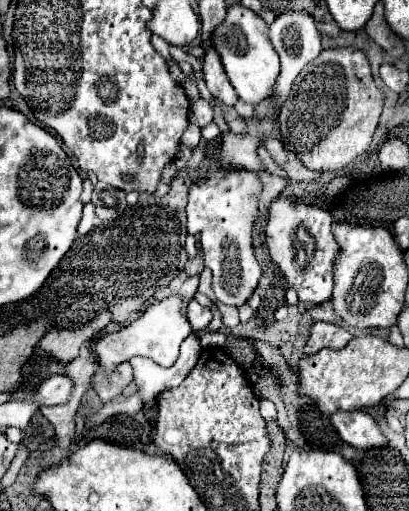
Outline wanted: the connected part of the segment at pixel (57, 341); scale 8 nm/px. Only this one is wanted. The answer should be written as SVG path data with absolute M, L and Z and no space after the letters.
M100 312L98 318L90 320L82 328L52 328L46 332L46 336L40 340L42 350L52 354L56 360L72 362L78 356L78 350L86 338L96 334L98 330L106 328L106 324L112 320L110 312Z

